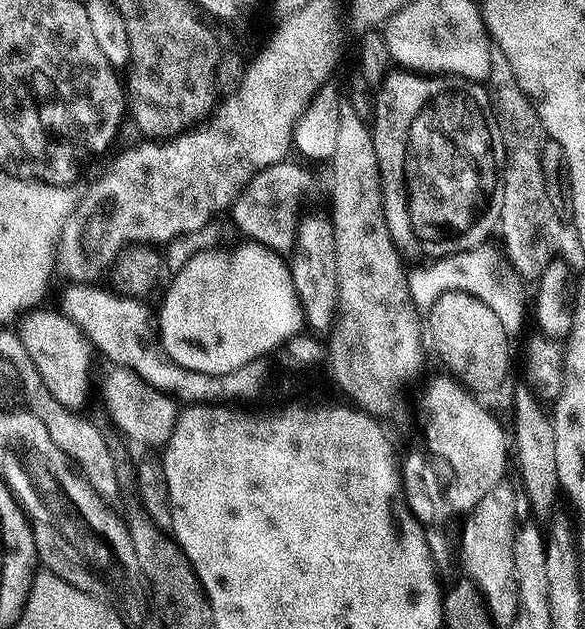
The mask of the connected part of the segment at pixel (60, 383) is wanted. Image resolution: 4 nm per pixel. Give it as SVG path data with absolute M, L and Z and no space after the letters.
M35 307L28 313L23 313L16 325L18 337L24 343L36 371L40 375L42 385L64 407L75 411L81 410L82 404L90 397L90 353L92 346L86 337L60 311L54 313L50 309Z

